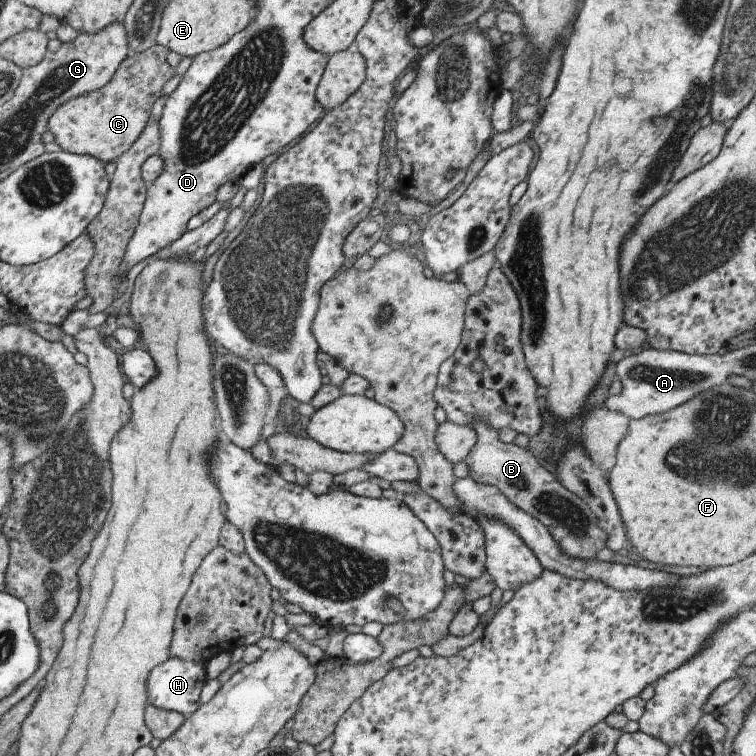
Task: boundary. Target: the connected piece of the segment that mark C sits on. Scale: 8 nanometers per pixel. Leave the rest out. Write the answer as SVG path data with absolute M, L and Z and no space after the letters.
M157 45L138 54L129 54L108 84L90 94L74 96L56 108L46 122L46 130L53 134L54 141L62 151L89 155L104 164L116 161L138 140L164 84L176 72L168 64L169 53L168 48Z

